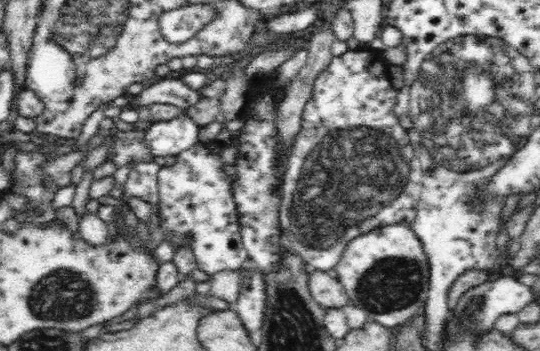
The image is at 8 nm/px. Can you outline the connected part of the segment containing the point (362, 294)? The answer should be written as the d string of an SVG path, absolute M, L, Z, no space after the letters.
M394 222L389 225L372 229L369 233L355 237L346 243L339 263L333 273L321 270L311 270L309 274L309 289L313 298L325 309L340 308L349 303L364 309L369 321L377 321L385 327L393 329L424 311L424 305L429 291L429 260L424 246L412 226L406 222Z

